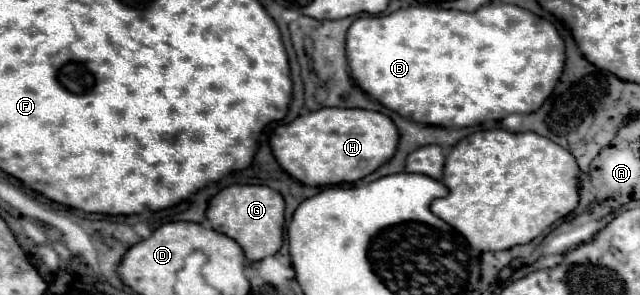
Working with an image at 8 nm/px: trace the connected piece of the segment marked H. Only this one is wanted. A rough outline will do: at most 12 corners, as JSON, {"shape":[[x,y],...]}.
{"shape":[[319,109],[277,125],[299,183],[355,183],[387,163],[397,127],[377,111]]}

